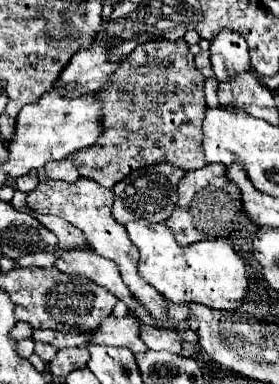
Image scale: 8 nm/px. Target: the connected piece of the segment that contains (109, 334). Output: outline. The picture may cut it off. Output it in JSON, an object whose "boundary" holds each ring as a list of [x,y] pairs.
{"boundary":[[[123,316],[123,318],[105,318],[97,330],[91,334],[93,344],[107,344],[107,346],[125,346],[133,354],[145,352],[147,346],[139,338],[139,320],[135,316]]]}

